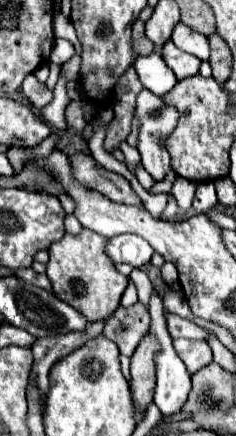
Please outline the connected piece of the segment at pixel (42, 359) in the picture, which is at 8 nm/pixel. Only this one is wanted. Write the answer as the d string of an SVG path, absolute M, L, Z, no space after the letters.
M68 332L62 336L38 338L34 342L34 346L32 346L34 366L30 372L28 386L36 386L40 390L42 404L46 402L46 396L48 396L48 372L50 372L50 368L58 360L62 360L64 356L68 356L72 350L80 348L86 342L88 342L88 338L84 332Z

